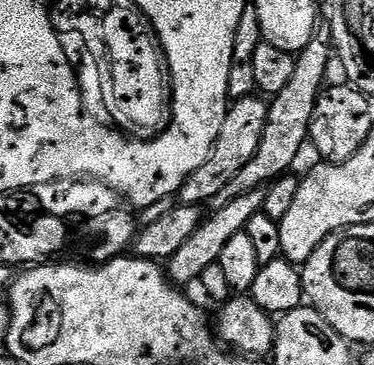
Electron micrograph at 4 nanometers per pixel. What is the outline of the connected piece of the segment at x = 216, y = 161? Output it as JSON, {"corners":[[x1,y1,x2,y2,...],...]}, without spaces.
{"corners":[[256,94,230,102,229,111,223,117,223,129,219,129,219,137,215,137,215,145,207,161,203,161,203,165,199,165,199,169,195,169,195,173,191,173,191,177,187,177,187,181,181,187,181,203,201,207,212,204,213,199,219,197,220,191,241,172,243,165,247,165,247,161,255,157,259,150,259,141,263,141,263,129,267,125,268,112,269,103]]}

